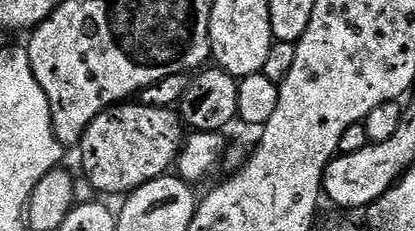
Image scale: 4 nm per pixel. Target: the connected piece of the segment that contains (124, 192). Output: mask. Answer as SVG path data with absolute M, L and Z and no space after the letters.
M127 101L116 107L109 107L84 133L80 144L82 151L81 174L93 185L95 192L125 197L153 179L160 179L177 164L178 153L184 142L184 124L181 114L169 107L145 107L140 101Z

